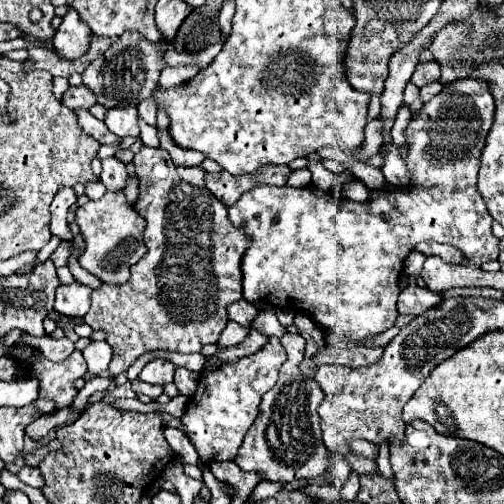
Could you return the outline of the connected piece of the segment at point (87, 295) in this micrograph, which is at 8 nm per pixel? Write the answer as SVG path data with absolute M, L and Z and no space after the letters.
M73 281L71 285L61 285L57 289L55 311L67 317L83 317L91 307L91 287Z

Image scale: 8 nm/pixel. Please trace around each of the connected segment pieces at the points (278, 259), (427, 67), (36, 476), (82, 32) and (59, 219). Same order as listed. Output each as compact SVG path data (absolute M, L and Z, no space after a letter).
M457 79L453 83L447 83L443 87L441 93L437 93L435 97L431 97L421 111L417 111L407 129L405 129L405 137L407 137L407 169L409 169L409 185L405 187L397 187L397 189L389 189L385 193L375 193L375 197L367 199L365 203L357 203L357 201L347 201L345 197L333 195L333 193L323 193L317 187L301 187L301 189L293 189L293 187L269 187L269 185L261 185L251 189L249 193L245 193L241 197L241 201L237 201L237 205L229 207L229 221L237 227L243 229L243 233L249 237L249 247L241 259L241 273L243 273L243 297L253 303L253 301L261 301L261 303L269 303L281 309L297 309L303 313L309 313L315 317L315 321L329 333L339 333L343 337L349 337L351 341L363 341L363 339L373 339L379 333L387 331L389 327L395 325L397 319L397 297L401 293L399 289L399 277L403 273L403 261L407 259L407 255L413 251L413 245L419 241L437 241L437 243L449 243L453 247L457 247L471 263L475 263L477 267L481 263L487 261L495 261L499 255L499 239L493 235L491 231L491 215L487 211L487 205L483 201L483 197L477 191L477 171L479 171L479 157L483 153L485 141L487 141L487 133L491 129L493 123L493 97L489 93L489 87L485 81L481 79Z
M431 61L426 63L419 63L415 72L411 77L411 82L418 88L423 87L431 81L436 81L440 77L440 66L437 62Z
M25 465L25 467L19 469L17 477L19 477L23 483L31 485L31 487L41 487L41 485L43 485L43 477L41 477L41 473L39 473L37 467L29 467L29 465Z
M69 7L63 23L55 31L53 47L67 59L77 59L87 51L89 45L89 25L79 17L79 13Z
M61 187L51 203L51 233L61 237L61 239L71 239L69 223L67 223L67 211L69 207L77 201L75 189L73 187Z

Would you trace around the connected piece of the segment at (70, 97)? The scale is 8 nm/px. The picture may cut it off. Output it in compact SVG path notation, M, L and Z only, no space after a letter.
M79 85L79 87L69 87L69 91L63 95L63 103L69 109L79 109L79 107L81 109L91 109L97 103L97 97L89 87Z

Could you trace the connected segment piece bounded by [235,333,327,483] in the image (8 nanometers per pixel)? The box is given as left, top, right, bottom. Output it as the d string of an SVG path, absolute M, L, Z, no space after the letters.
M285 333L281 337L281 345L287 351L287 361L281 365L277 383L263 395L259 417L249 427L235 463L245 473L255 471L263 481L291 483L297 479L319 477L327 469L327 451L325 443L321 441L319 427L321 417L317 413L325 393L317 381L307 379L299 371L305 357L305 339L299 333Z

